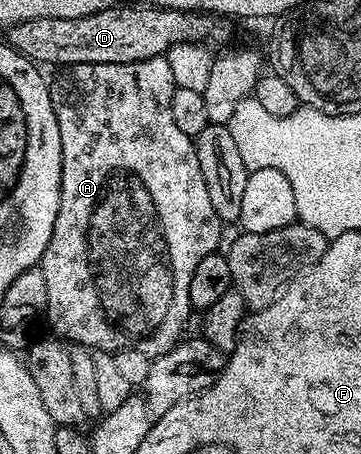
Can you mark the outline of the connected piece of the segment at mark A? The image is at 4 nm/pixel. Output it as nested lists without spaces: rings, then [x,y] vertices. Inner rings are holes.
[[[165,55],[152,57],[148,61],[132,61],[124,65],[72,65],[57,72],[58,80],[50,83],[50,96],[60,125],[62,146],[62,184],[60,185],[60,209],[56,213],[56,225],[52,229],[52,241],[44,249],[40,264],[44,281],[48,284],[48,305],[45,322],[55,336],[74,345],[89,347],[94,351],[122,351],[125,347],[140,349],[140,353],[157,357],[168,353],[183,338],[186,318],[192,315],[188,285],[192,285],[192,273],[204,257],[219,250],[224,224],[212,209],[208,198],[208,185],[204,185],[204,173],[200,173],[200,157],[194,148],[195,140],[176,125],[172,115],[174,97],[174,70]]]

